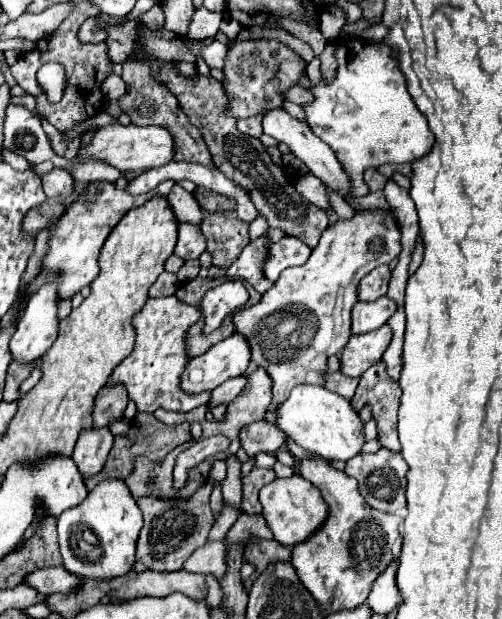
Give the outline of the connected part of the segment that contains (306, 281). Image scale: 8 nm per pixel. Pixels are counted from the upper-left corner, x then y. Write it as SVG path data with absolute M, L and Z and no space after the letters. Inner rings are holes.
M381 208L357 210L353 218L329 224L329 228L321 234L319 244L313 248L309 260L303 266L287 268L279 276L279 280L271 286L271 292L263 294L259 304L239 310L235 314L237 332L243 334L251 344L251 360L257 362L257 366L265 368L273 380L273 402L271 402L273 408L283 404L291 388L299 384L325 386L329 356L343 352L347 340L353 336L351 308L359 302L357 296L359 280L367 276L373 268L389 264L393 258L399 256L399 252L401 252L401 230L393 212Z

